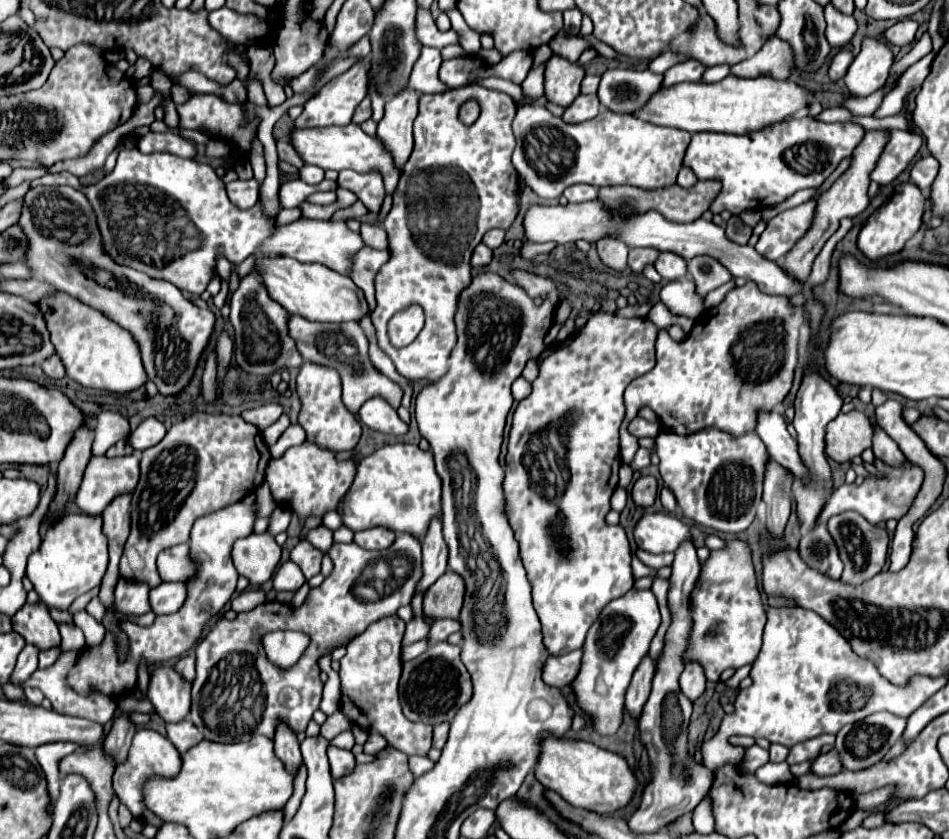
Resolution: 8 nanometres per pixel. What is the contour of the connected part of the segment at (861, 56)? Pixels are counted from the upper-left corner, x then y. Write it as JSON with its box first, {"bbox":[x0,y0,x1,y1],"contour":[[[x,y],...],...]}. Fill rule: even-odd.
{"bbox":[843,36,895,96],"contour":[[[865,36],[861,42],[861,52],[855,56],[843,78],[849,92],[855,96],[869,96],[883,88],[893,62],[895,56],[889,44],[885,44],[881,38]]]}

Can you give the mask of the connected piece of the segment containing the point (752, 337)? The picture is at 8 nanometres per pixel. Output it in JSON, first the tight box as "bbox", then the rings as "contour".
{"bbox":[621,282,803,438],"contour":[[[747,282],[745,286],[731,290],[719,306],[705,310],[683,342],[671,340],[671,336],[661,330],[657,336],[655,368],[641,378],[635,378],[625,390],[627,414],[621,428],[627,428],[627,422],[635,418],[641,406],[651,406],[661,422],[665,423],[667,419],[667,430],[679,436],[689,436],[711,426],[733,438],[755,432],[759,412],[773,410],[791,390],[797,366],[797,340],[803,322],[803,310],[789,306],[789,298],[763,294],[753,282]]]}

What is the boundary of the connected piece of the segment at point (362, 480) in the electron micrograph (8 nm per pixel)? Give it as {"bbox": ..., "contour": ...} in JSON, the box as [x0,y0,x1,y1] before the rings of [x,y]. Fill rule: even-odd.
{"bbox":[339,444,441,540],"contour":[[[391,444],[383,446],[377,452],[365,456],[357,466],[357,478],[353,480],[353,486],[349,494],[341,500],[339,514],[343,516],[343,524],[351,528],[353,532],[383,526],[393,530],[395,534],[411,534],[419,540],[425,538],[429,524],[433,518],[441,518],[441,478],[435,470],[435,460],[431,450],[421,450],[417,444]]]}

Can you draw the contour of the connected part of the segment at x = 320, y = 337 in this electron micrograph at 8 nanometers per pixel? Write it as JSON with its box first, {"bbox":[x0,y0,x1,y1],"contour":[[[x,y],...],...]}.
{"bbox":[289,316,403,414],"contour":[[[291,316],[289,334],[295,340],[297,350],[303,356],[303,360],[309,360],[309,362],[321,364],[321,366],[331,366],[339,372],[341,382],[343,382],[343,402],[353,414],[357,414],[357,410],[361,408],[363,402],[367,402],[369,398],[375,398],[375,396],[381,396],[393,408],[401,406],[403,388],[397,382],[389,380],[385,374],[381,374],[371,364],[369,354],[367,354],[367,338],[359,324],[353,326],[353,322],[351,322],[349,326],[325,326],[319,322],[305,322],[305,318]]]}

